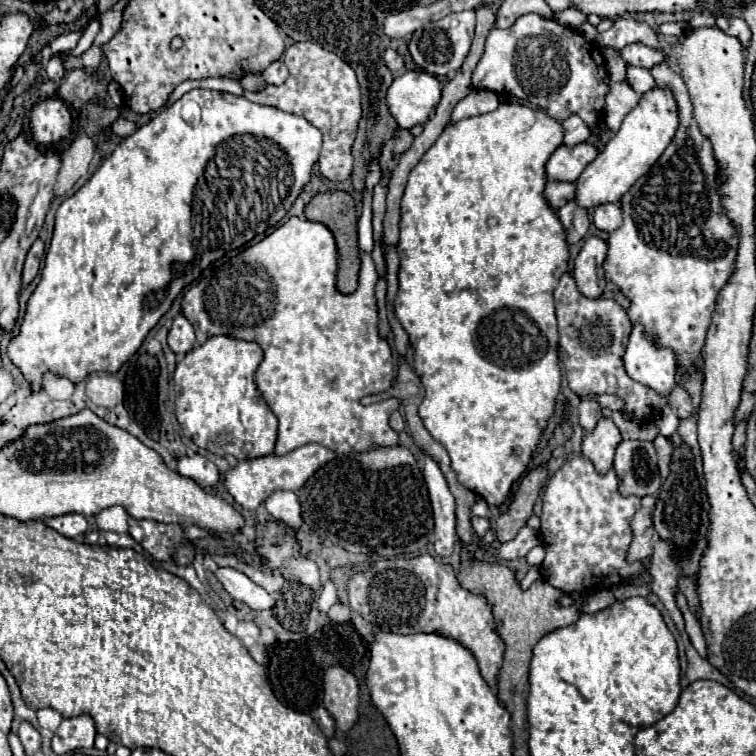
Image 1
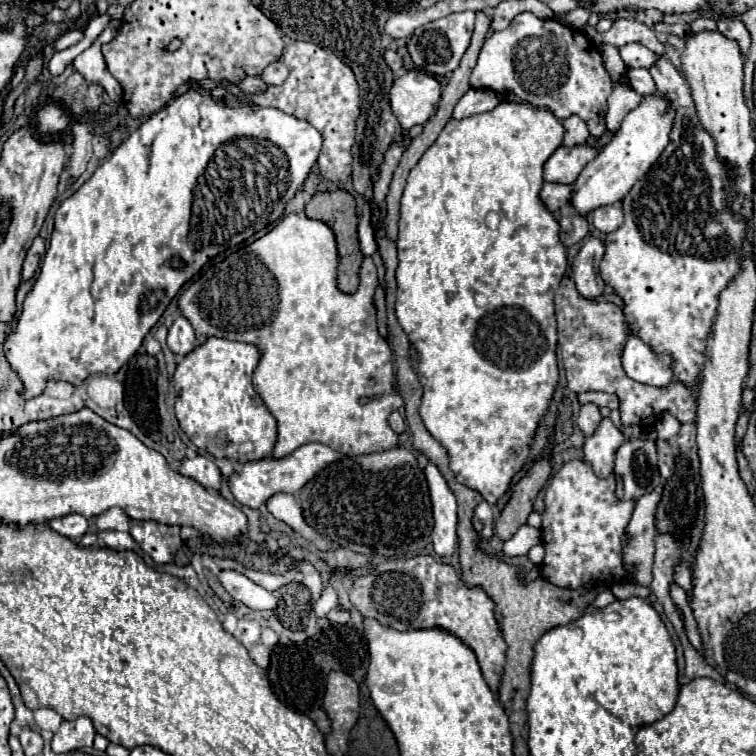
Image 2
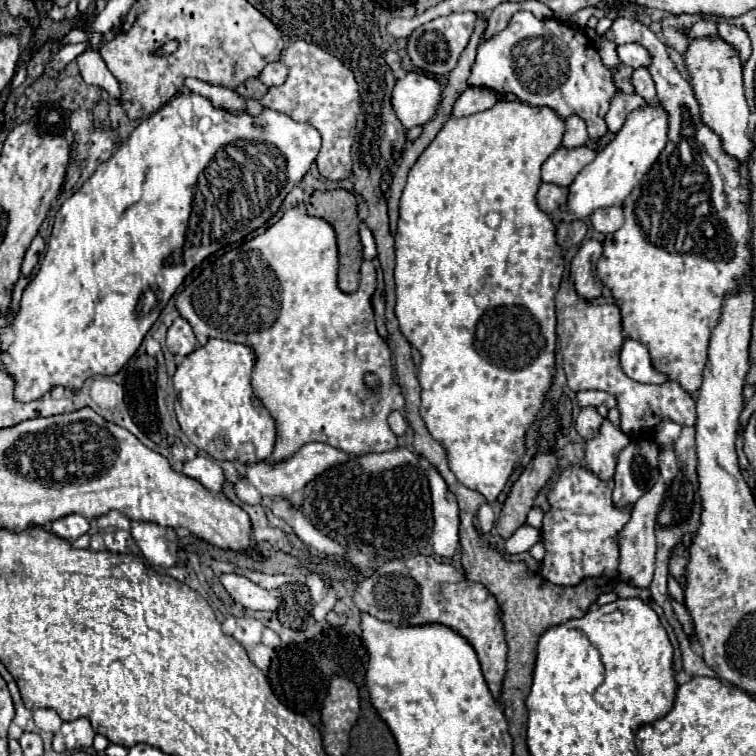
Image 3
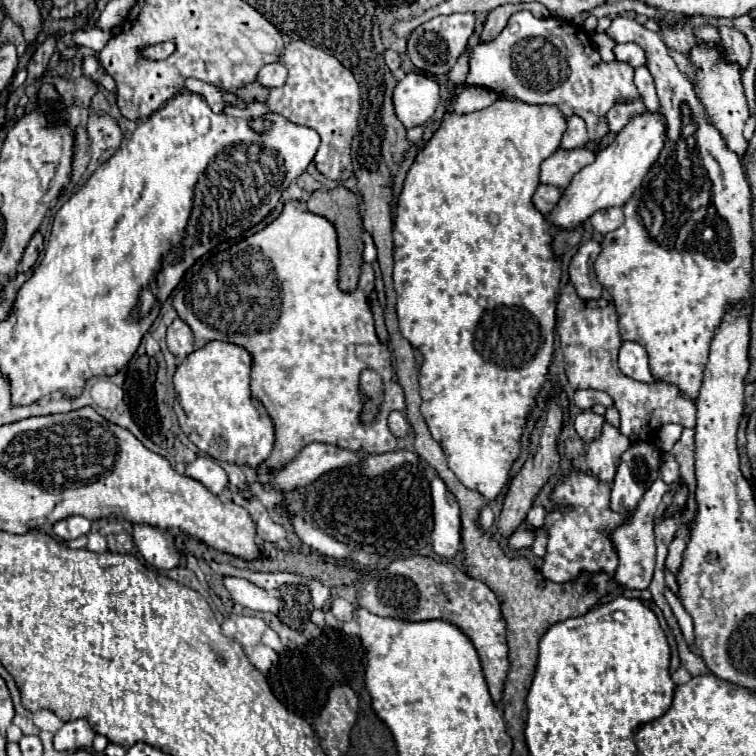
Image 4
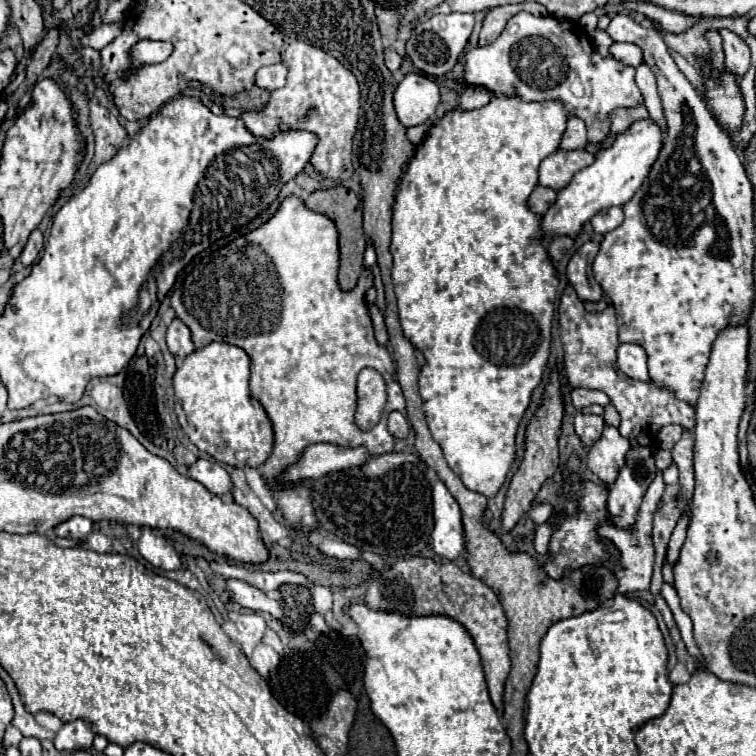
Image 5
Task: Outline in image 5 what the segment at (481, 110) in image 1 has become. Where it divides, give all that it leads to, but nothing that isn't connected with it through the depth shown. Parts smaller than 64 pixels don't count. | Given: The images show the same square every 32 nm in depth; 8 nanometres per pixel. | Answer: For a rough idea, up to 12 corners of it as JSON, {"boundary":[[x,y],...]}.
{"boundary":[[468,86],[458,102],[460,110],[488,104],[494,94]]}

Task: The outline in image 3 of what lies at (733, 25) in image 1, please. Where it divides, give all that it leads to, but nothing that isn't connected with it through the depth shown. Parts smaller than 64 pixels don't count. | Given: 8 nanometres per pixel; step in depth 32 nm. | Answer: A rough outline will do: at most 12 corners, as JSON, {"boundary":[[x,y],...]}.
{"boundary":[[718,24],[718,34],[736,50],[740,62],[750,56],[748,34],[740,26]]}

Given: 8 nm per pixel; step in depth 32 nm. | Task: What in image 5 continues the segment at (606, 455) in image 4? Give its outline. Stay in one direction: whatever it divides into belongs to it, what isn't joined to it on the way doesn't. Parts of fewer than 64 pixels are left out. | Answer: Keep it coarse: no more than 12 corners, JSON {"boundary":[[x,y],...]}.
{"boundary":[[612,426],[588,450],[588,468],[614,484],[628,440]]}

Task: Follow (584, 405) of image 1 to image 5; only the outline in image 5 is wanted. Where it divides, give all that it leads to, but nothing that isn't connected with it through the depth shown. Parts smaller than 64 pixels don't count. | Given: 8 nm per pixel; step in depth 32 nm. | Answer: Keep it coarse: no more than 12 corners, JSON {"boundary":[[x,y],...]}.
{"boundary":[[578,412],[576,434],[584,448],[602,436],[602,416]]}

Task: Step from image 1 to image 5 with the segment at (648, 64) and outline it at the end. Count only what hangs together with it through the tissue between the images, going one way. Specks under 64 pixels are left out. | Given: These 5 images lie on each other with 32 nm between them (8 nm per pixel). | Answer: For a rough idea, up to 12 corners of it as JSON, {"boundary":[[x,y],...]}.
{"boundary":[[636,44],[610,46],[610,54],[618,62],[638,66],[644,62]]}

